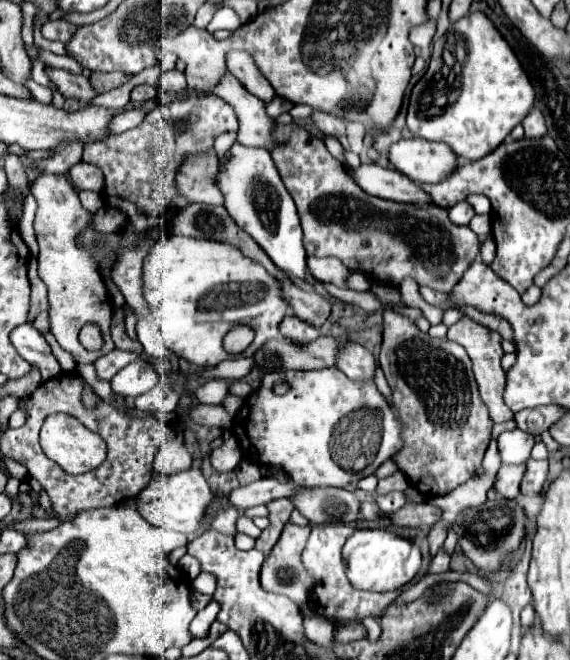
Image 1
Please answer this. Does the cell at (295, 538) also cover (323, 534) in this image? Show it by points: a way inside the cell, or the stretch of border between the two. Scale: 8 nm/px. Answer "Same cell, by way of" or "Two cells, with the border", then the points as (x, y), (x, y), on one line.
Two cells, with the border (309, 602), (313, 583), (310, 573), (302, 562), (302, 554), (312, 529), (311, 525)

